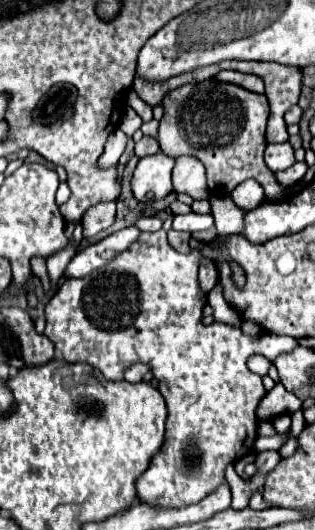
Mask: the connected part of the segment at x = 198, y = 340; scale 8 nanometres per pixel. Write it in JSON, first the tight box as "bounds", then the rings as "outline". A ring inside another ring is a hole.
{"bounds":[45,230,298,508],"outline":[[[159,230],[159,232],[141,232],[141,236],[137,238],[137,242],[121,252],[115,260],[111,260],[109,264],[105,264],[103,268],[91,272],[89,276],[83,276],[83,278],[67,278],[57,294],[49,300],[47,308],[45,308],[45,320],[47,320],[47,328],[45,328],[45,334],[53,340],[57,352],[61,352],[63,360],[67,362],[87,362],[89,366],[93,366],[95,370],[99,370],[107,380],[123,380],[123,372],[131,366],[131,364],[147,364],[155,376],[155,380],[159,382],[159,392],[163,394],[165,402],[167,402],[167,410],[169,410],[169,416],[167,416],[167,430],[165,430],[165,442],[161,446],[161,450],[153,456],[151,460],[151,466],[147,468],[147,472],[143,472],[143,476],[139,476],[137,480],[137,496],[141,502],[149,504],[149,506],[157,506],[157,508],[183,508],[183,506],[191,506],[191,504],[197,504],[201,502],[207,494],[211,494],[215,488],[219,488],[223,482],[225,482],[225,468],[235,464],[235,460],[247,456],[253,452],[253,444],[255,444],[255,438],[257,438],[257,424],[259,424],[259,418],[257,418],[257,408],[261,404],[261,400],[265,398],[267,390],[263,388],[263,378],[259,374],[253,374],[249,368],[247,368],[247,358],[251,354],[261,354],[265,356],[269,361],[273,361],[279,354],[289,352],[298,346],[298,342],[295,338],[289,338],[289,336],[271,336],[271,334],[263,334],[259,338],[249,338],[241,332],[241,328],[231,328],[227,324],[219,324],[219,322],[213,322],[209,326],[203,326],[201,324],[201,312],[207,304],[207,298],[205,298],[205,292],[201,292],[201,288],[197,286],[197,270],[199,270],[199,262],[203,258],[203,252],[199,248],[193,248],[189,254],[179,254],[177,250],[173,250],[167,242],[167,234],[165,230]]]}

